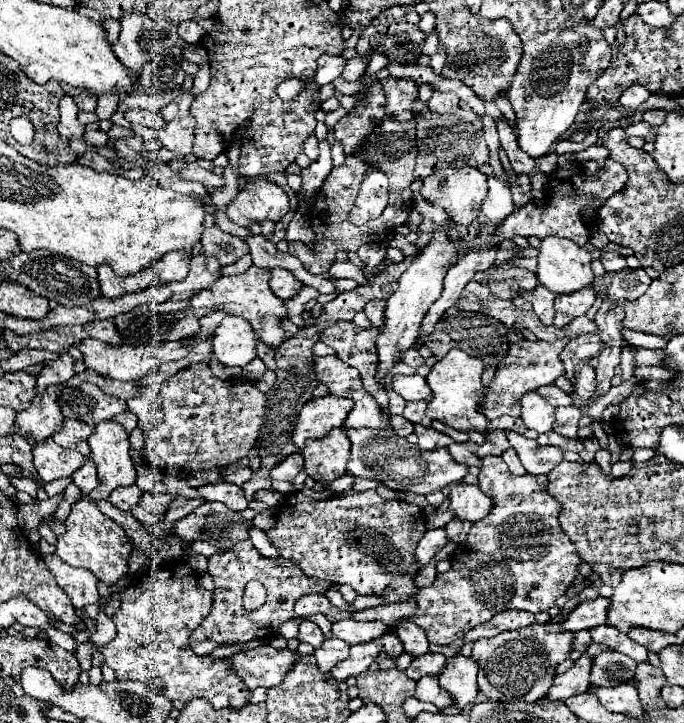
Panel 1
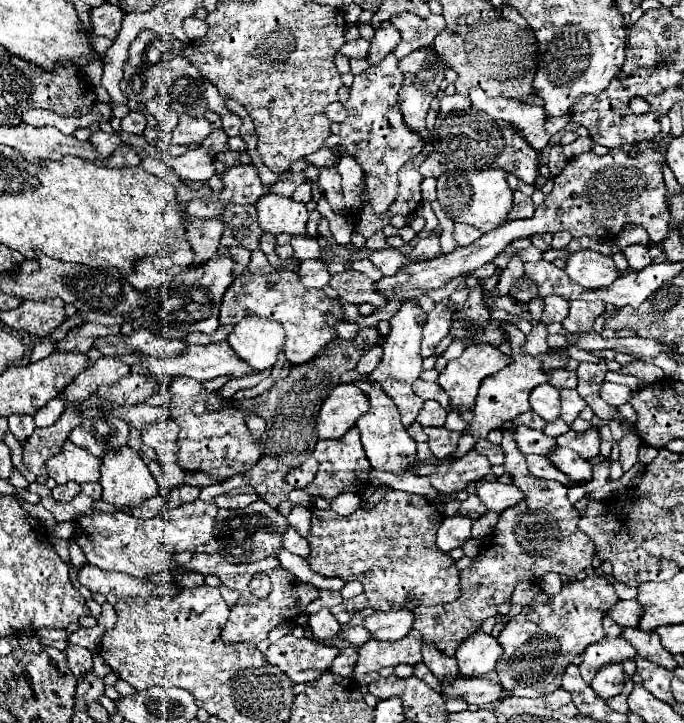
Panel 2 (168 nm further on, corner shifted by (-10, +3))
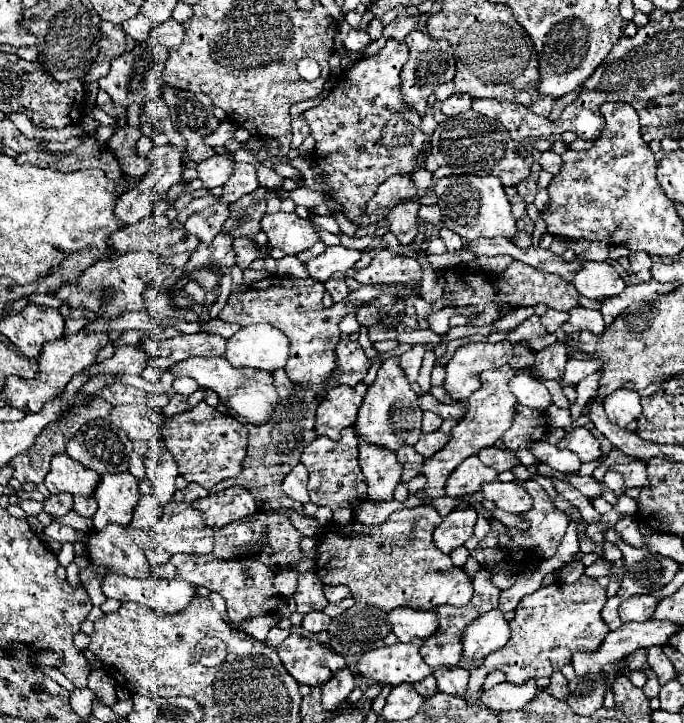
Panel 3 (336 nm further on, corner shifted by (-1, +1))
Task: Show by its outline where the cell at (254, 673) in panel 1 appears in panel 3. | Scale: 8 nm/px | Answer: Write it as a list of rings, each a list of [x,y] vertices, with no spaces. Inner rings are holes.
[[[291,633],[281,645],[275,647],[275,651],[279,653],[287,673],[297,683],[309,687],[315,687],[317,683],[323,685],[333,677],[335,669],[343,669],[347,665],[339,653],[325,649],[325,645],[319,641],[301,637],[297,633]]]

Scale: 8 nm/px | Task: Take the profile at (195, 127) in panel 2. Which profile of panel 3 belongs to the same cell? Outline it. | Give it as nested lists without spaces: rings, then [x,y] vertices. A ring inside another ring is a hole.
[[[167,143],[153,147],[149,161],[151,171],[139,181],[139,185],[123,193],[117,201],[117,217],[128,226],[134,225],[152,213],[153,200],[162,198],[171,185],[181,181],[183,153],[175,145]]]

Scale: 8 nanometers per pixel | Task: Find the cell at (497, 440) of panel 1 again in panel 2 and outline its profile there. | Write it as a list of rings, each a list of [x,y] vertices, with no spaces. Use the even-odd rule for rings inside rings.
[[[518,427],[516,429],[516,443],[524,455],[536,453],[536,455],[546,455],[556,447],[556,439],[544,435],[542,431],[530,429],[530,427]]]

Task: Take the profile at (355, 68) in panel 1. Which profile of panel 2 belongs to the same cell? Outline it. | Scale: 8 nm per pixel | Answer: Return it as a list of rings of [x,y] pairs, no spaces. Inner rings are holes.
[[[394,25],[388,27],[388,29],[378,29],[376,35],[374,35],[374,39],[372,39],[372,43],[370,43],[370,51],[368,51],[366,59],[372,65],[380,63],[390,51],[396,49],[396,45],[400,43],[400,39],[402,39],[402,35],[400,35],[400,31]]]

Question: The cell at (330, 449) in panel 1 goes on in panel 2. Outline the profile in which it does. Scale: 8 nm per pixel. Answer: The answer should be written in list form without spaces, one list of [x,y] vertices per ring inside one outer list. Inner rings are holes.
[[[352,427],[344,437],[340,439],[320,439],[316,443],[314,449],[314,459],[320,463],[318,475],[312,481],[312,485],[306,487],[306,491],[314,497],[322,497],[328,503],[332,503],[332,499],[340,493],[360,493],[364,487],[368,487],[368,473],[370,473],[370,463],[364,455],[362,443],[360,443],[360,431],[356,431],[356,427]]]

